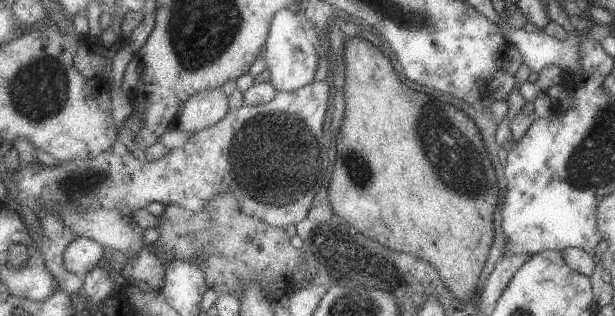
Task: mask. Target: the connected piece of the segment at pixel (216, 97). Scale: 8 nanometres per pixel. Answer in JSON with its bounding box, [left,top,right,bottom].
[178,88,229,134]

